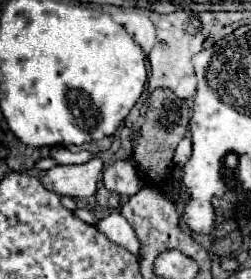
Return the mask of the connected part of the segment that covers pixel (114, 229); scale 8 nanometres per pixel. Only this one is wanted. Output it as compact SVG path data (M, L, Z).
M113 212L113 214L97 220L95 228L99 232L103 232L115 244L119 244L119 246L127 248L131 254L139 256L139 240L135 238L135 232L131 230L131 224L119 212Z

